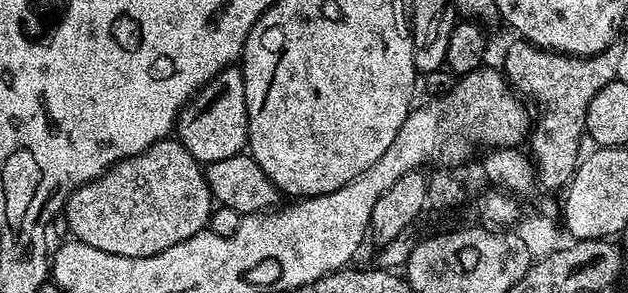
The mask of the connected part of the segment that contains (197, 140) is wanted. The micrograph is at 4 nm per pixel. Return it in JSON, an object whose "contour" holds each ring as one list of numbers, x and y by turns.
{"contour":[[238,65,227,66,224,70,217,75,213,80,209,80,200,90,193,95,183,109,179,111,179,121,177,123,177,140,189,153,197,159,200,164,209,162,216,162,217,160,229,160,229,156,237,156,247,150,247,105,245,104,245,84,243,83,243,71]]}

